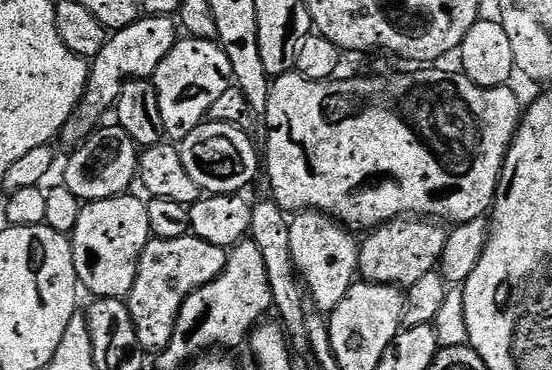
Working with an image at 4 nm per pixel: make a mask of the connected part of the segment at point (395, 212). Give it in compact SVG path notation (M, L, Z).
M417 68L414 74L393 74L390 78L341 78L327 82L307 80L296 72L278 74L272 79L269 88L267 108L263 115L265 126L269 129L269 139L263 146L263 170L269 173L271 197L286 212L304 212L318 209L337 219L350 231L372 231L378 226L406 216L420 216L425 220L444 220L449 224L470 222L476 218L485 218L492 211L493 199L497 197L497 186L501 182L501 169L505 166L505 157L513 138L517 135L517 125L521 123L523 102L509 86L483 88L477 86L464 72L452 74L441 68Z

